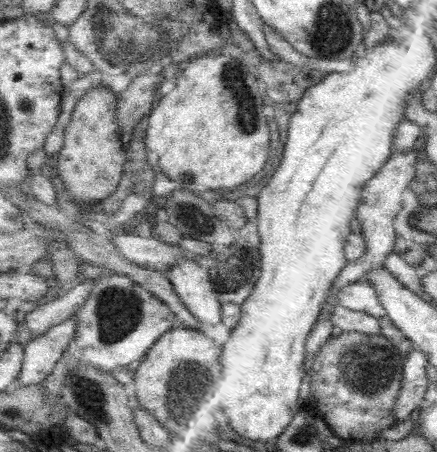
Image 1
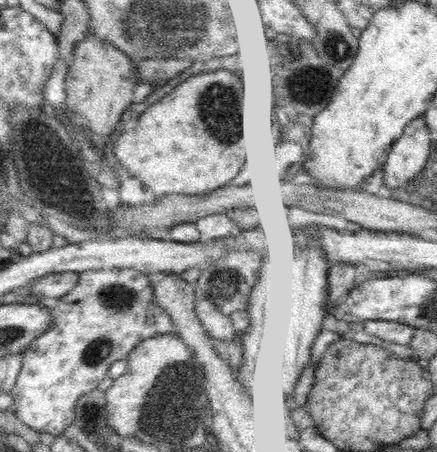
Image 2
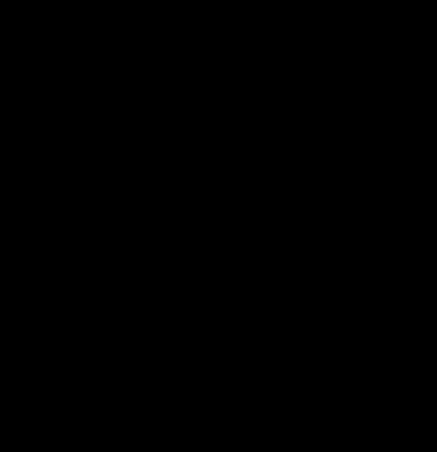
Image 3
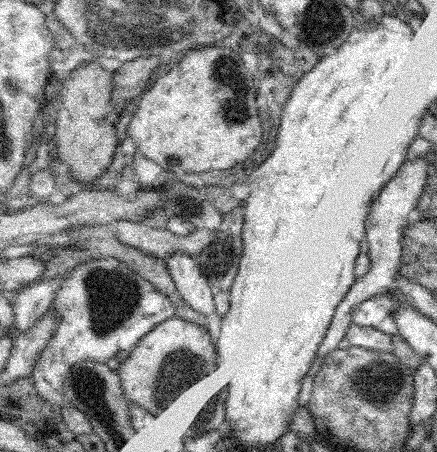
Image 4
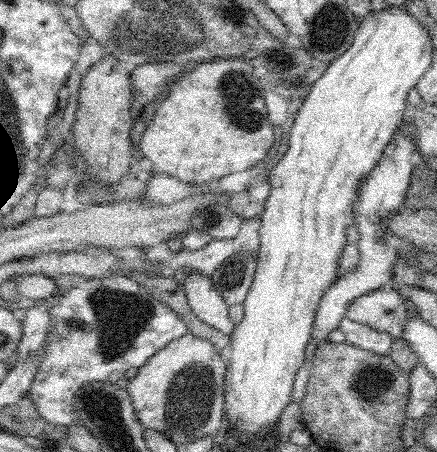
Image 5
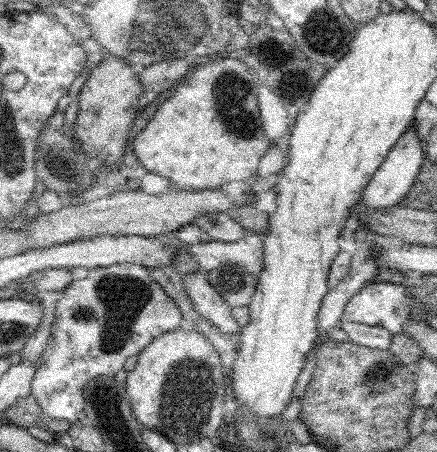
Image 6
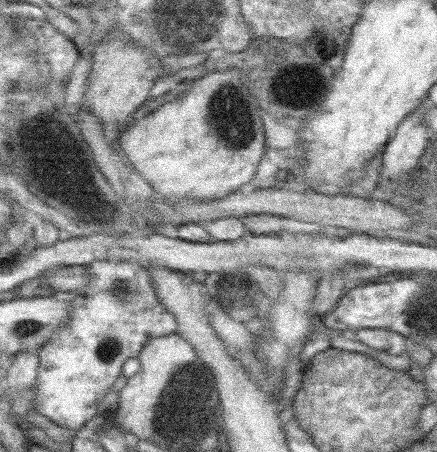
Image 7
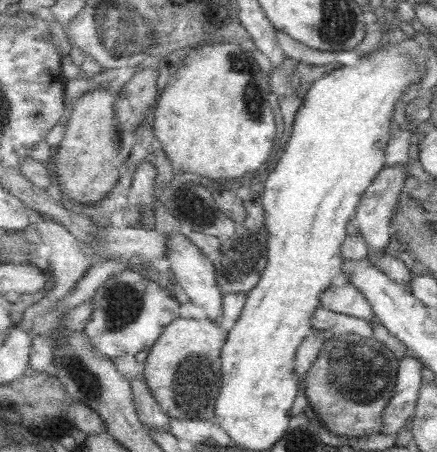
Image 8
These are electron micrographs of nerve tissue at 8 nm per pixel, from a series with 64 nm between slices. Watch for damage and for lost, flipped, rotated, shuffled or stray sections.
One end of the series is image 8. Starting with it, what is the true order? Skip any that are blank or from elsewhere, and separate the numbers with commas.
8, 1, 4, 5, 6, 2, 7

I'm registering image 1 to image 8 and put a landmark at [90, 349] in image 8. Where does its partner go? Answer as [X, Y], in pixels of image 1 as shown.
[86, 356]

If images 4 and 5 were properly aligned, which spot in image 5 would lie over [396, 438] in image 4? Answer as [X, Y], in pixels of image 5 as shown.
[384, 439]

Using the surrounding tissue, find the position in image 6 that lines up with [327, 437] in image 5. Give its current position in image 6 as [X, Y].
[331, 434]

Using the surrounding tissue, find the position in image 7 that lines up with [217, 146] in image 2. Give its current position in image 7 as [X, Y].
[229, 147]

